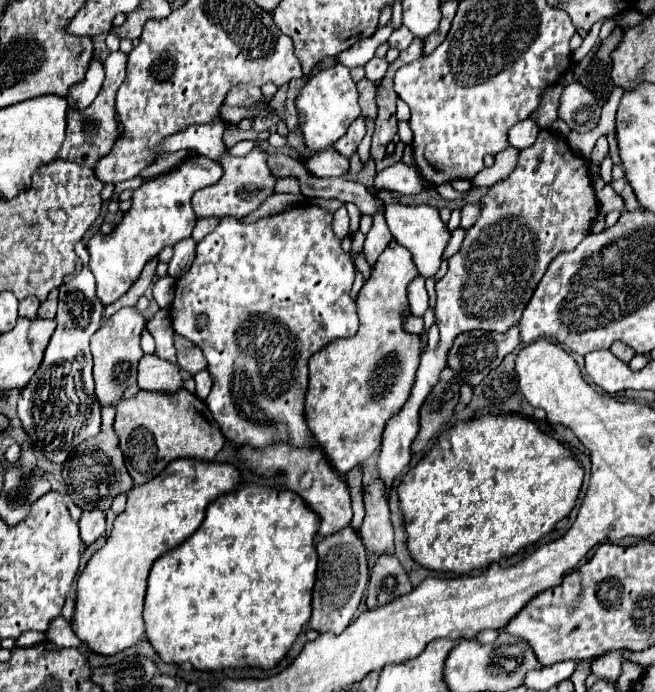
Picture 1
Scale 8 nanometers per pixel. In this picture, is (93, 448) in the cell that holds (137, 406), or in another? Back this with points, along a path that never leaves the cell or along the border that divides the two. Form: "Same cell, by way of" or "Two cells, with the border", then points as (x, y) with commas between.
Two cells, with the border (116, 405), (116, 418), (114, 421), (114, 429), (120, 440), (120, 447), (123, 451), (127, 472), (129, 472), (130, 477), (133, 479), (134, 485)

